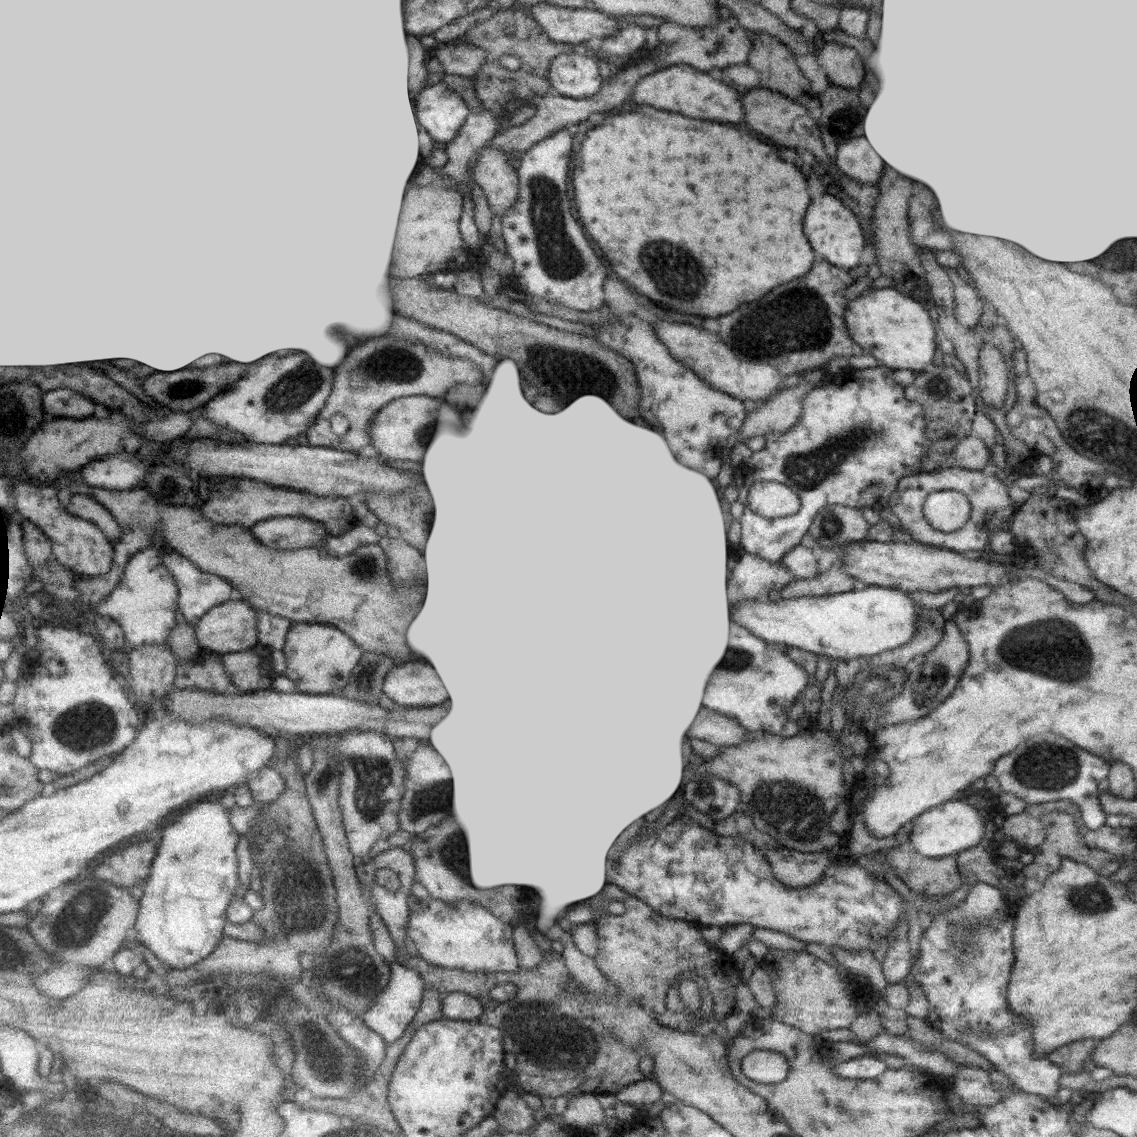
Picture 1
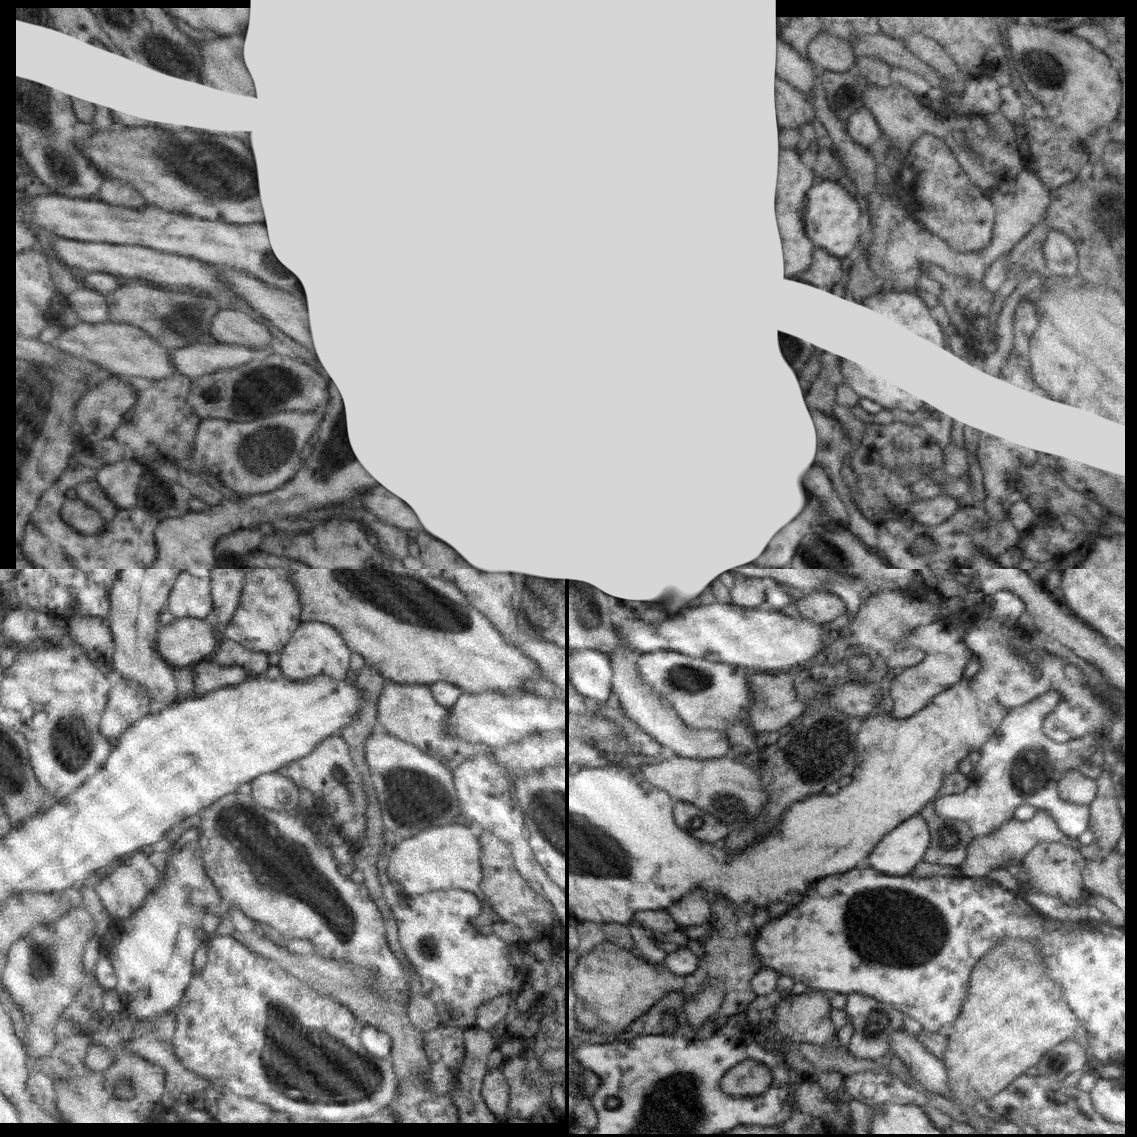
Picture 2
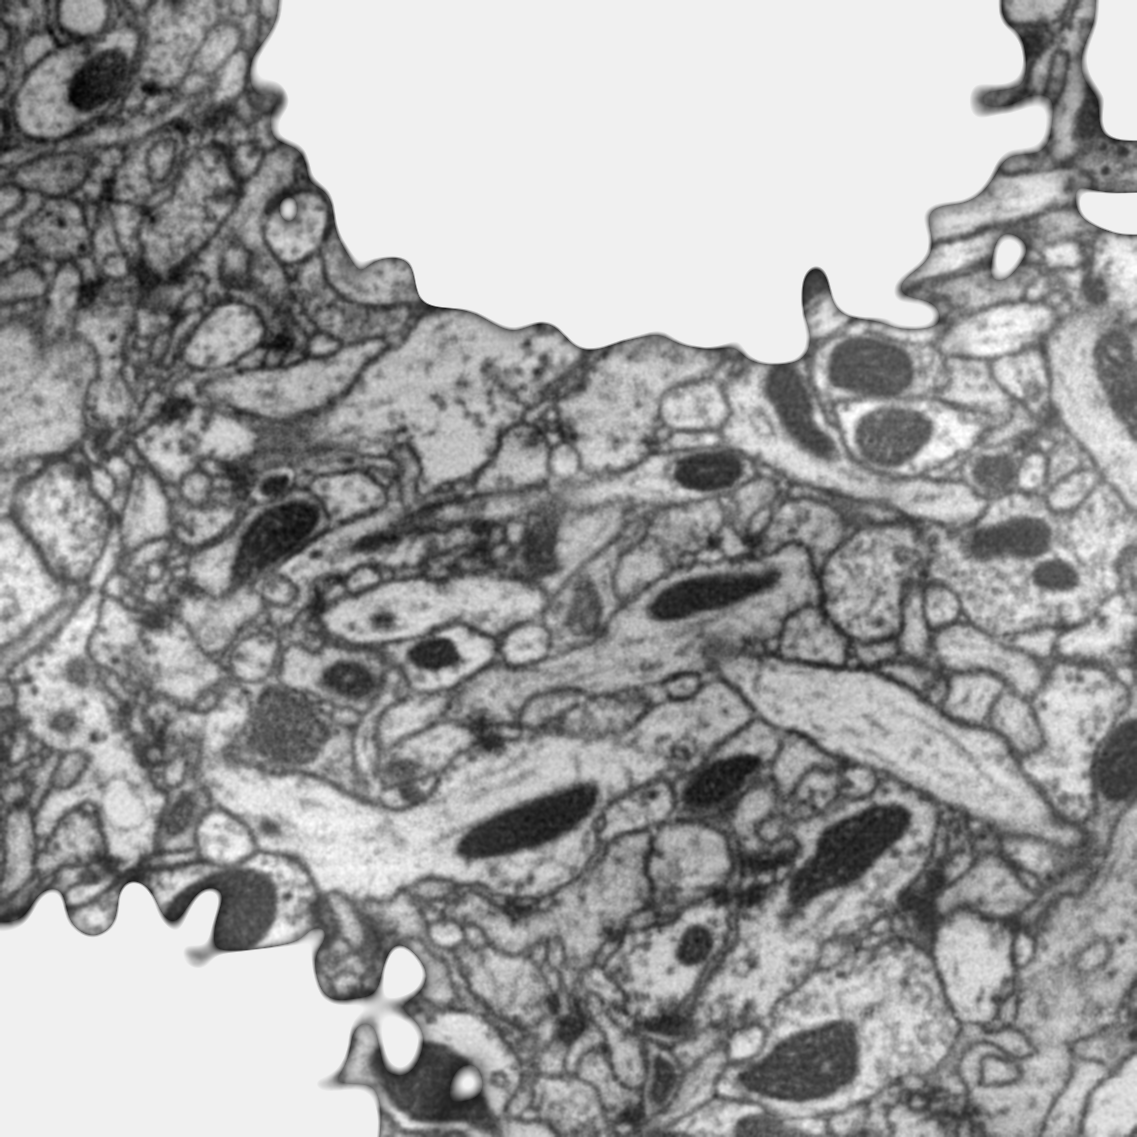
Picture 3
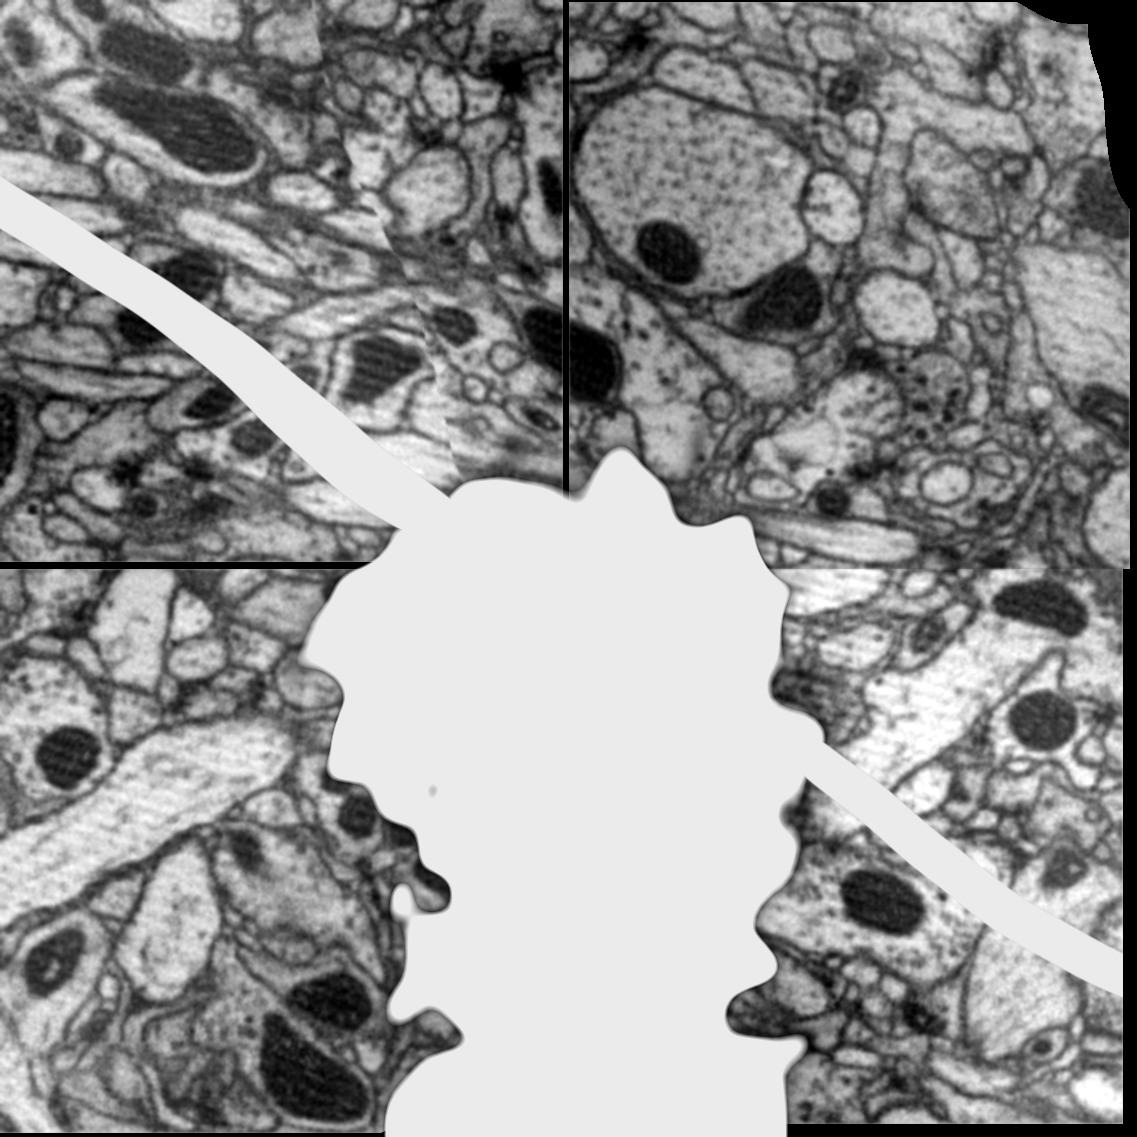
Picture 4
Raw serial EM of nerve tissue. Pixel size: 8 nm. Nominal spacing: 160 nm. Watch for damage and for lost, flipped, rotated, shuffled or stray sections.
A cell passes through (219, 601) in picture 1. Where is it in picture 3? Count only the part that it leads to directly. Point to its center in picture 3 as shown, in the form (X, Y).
(939, 607)

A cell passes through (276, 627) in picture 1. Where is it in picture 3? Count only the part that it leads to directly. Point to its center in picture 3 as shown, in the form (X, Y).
(1019, 567)

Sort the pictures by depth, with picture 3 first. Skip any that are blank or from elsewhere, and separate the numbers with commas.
3, 2, 4, 1

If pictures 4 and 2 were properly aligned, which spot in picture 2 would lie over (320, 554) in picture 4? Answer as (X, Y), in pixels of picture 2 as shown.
(344, 555)

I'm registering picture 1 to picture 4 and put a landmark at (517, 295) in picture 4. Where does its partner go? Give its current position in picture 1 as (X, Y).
(518, 328)

